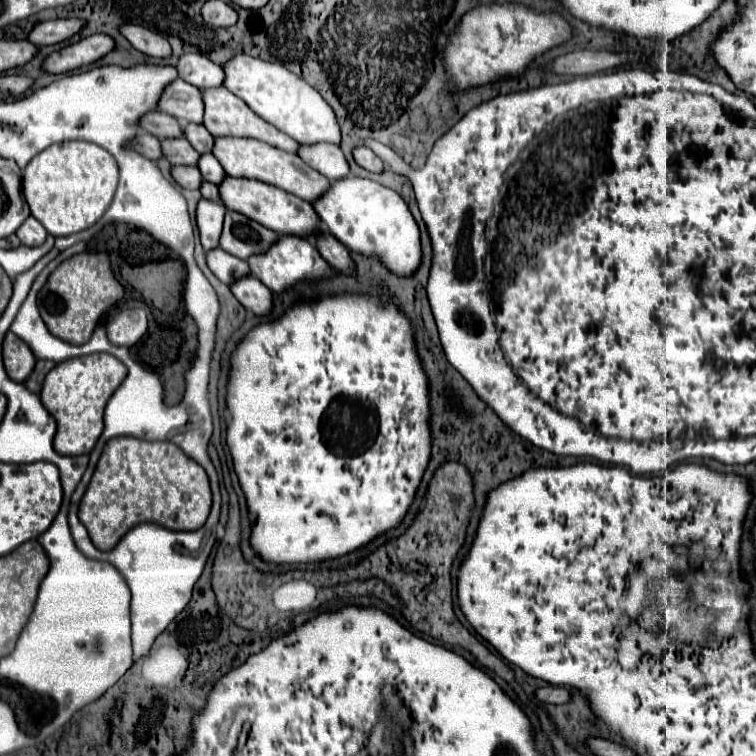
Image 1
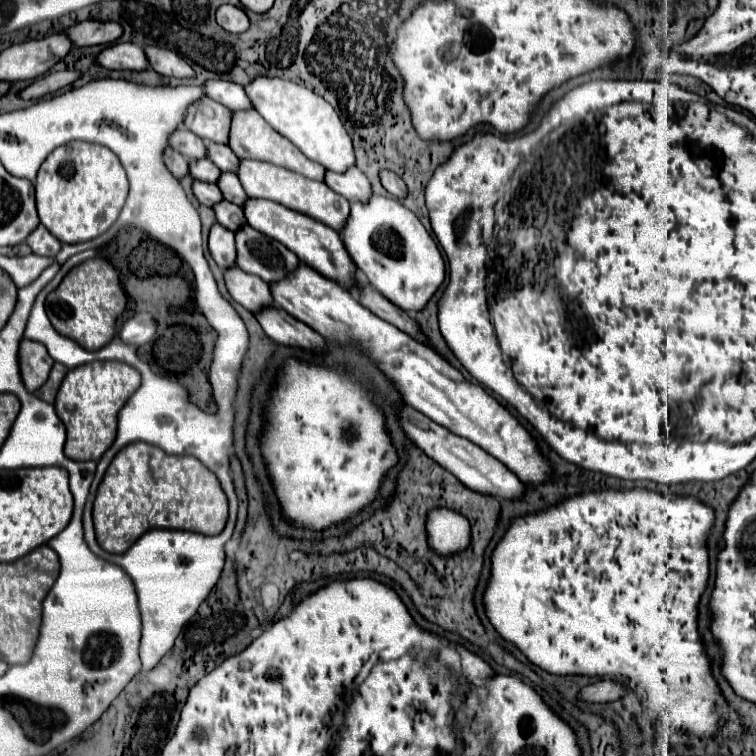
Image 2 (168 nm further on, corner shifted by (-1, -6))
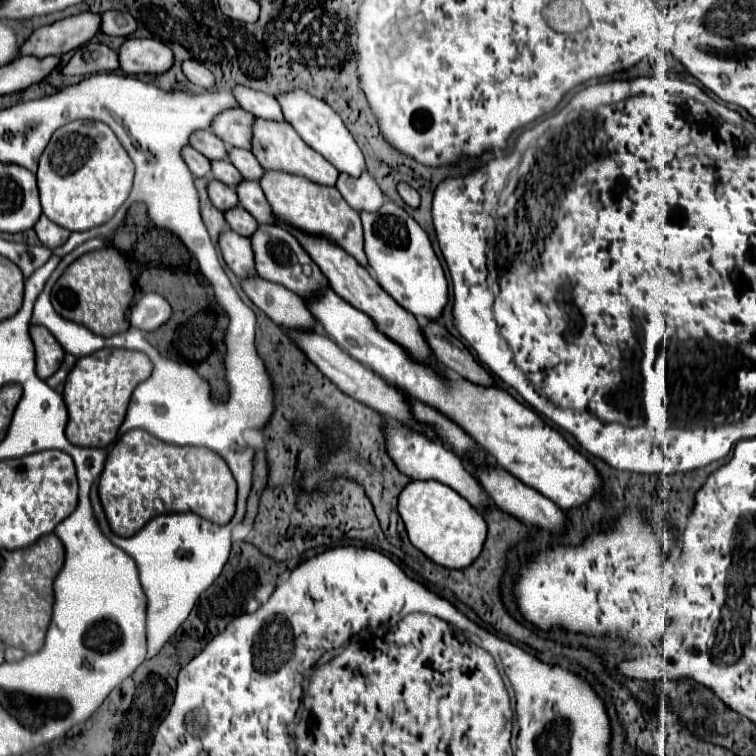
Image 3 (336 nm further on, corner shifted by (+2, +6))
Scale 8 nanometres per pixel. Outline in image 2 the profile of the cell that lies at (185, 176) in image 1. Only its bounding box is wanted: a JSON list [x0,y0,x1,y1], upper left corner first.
[192,182,224,208]

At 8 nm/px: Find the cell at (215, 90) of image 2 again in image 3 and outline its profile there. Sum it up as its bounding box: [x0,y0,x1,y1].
[233,84,283,120]

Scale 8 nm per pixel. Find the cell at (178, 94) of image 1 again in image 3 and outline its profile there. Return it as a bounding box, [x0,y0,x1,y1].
[211,108,253,150]

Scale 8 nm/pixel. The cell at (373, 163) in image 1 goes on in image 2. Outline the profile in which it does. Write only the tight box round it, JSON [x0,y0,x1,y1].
[380,170,408,200]

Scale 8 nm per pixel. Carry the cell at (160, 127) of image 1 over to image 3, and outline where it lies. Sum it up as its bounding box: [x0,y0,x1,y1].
[189,130,225,160]

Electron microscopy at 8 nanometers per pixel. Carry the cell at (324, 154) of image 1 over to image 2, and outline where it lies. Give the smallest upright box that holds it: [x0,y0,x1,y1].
[326,166,372,202]

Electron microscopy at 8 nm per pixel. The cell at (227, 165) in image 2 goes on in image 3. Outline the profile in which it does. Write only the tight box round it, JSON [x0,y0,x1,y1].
[227,146,263,180]

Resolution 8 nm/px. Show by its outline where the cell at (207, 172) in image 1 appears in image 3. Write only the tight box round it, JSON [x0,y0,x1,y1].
[235,180,275,224]

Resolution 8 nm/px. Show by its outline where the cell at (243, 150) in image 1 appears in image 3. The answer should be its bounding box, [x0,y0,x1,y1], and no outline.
[259,170,365,266]

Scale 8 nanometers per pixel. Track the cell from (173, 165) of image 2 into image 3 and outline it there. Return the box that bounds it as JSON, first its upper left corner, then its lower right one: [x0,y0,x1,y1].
[181,146,209,176]

